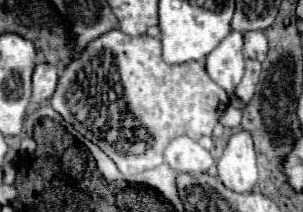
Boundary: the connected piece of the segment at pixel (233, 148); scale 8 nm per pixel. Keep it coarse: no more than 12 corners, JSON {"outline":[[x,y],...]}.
{"outline":[[237,131],[217,161],[219,179],[237,193],[257,183],[249,131]]}

